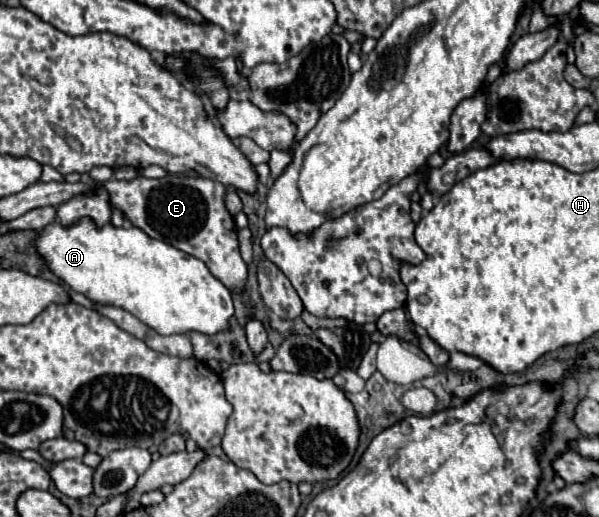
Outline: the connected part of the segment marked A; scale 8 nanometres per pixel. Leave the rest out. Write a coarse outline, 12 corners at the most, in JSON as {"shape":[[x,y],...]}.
{"shape":[[47,224],[45,266],[159,334],[217,334],[233,300],[141,228]]}

